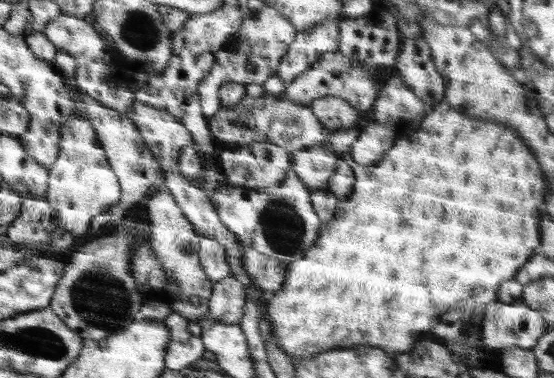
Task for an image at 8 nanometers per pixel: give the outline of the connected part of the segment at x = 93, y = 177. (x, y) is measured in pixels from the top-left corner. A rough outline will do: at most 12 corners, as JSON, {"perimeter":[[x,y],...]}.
{"perimeter":[[90,117],[60,127],[47,200],[84,235],[120,199]]}

